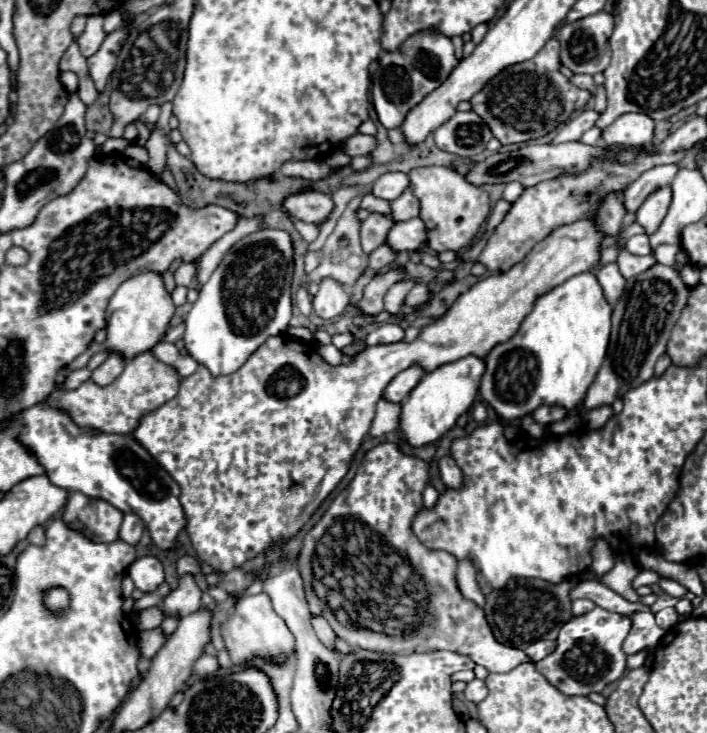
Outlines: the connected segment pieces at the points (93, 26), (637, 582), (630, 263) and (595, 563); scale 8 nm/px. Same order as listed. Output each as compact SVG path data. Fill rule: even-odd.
M90 15L88 23L86 23L86 31L82 33L80 39L76 39L80 45L80 51L86 59L92 57L92 53L96 53L100 49L100 45L104 43L106 33L102 29L102 21L104 21L102 15Z
M640 571L636 577L634 577L634 581L632 581L632 587L634 589L638 589L638 587L642 587L642 585L648 585L648 581L658 581L660 579L660 575L656 575L654 571Z
M622 251L620 257L616 259L618 261L618 267L620 267L620 273L630 279L638 273L644 273L646 269L650 269L652 265L656 265L658 261L654 259L654 255L646 255L646 257L636 257L636 255L630 255L628 251Z
M598 539L592 551L592 571L596 579L604 577L614 567L614 553L610 551L608 543L604 539Z

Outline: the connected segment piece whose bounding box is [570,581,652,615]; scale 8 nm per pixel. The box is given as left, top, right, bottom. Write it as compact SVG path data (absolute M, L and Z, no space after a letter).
M582 581L582 583L578 583L578 587L574 587L570 591L570 597L572 599L578 599L578 597L590 599L598 607L620 613L620 615L632 615L632 613L638 613L638 611L652 611L648 605L644 605L640 601L632 603L632 601L624 599L622 595L618 595L616 591L612 591L610 587L606 587L604 583L598 583L598 581Z

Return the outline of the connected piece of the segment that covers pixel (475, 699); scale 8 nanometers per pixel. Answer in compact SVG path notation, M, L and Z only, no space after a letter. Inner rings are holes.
M472 679L466 689L464 689L464 697L472 703L480 703L484 701L484 697L488 695L488 689L486 689L486 683L480 681L480 679Z

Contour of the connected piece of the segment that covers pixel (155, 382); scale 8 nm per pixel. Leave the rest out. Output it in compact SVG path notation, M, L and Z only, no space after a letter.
M144 353L128 361L122 375L116 377L114 383L110 383L108 387L98 387L92 381L86 381L78 389L68 391L62 385L56 385L56 389L48 397L48 405L70 413L72 421L80 427L96 429L100 433L128 435L138 425L140 415L154 411L156 407L176 397L176 385L180 385L178 373L172 367L158 361L152 353Z

